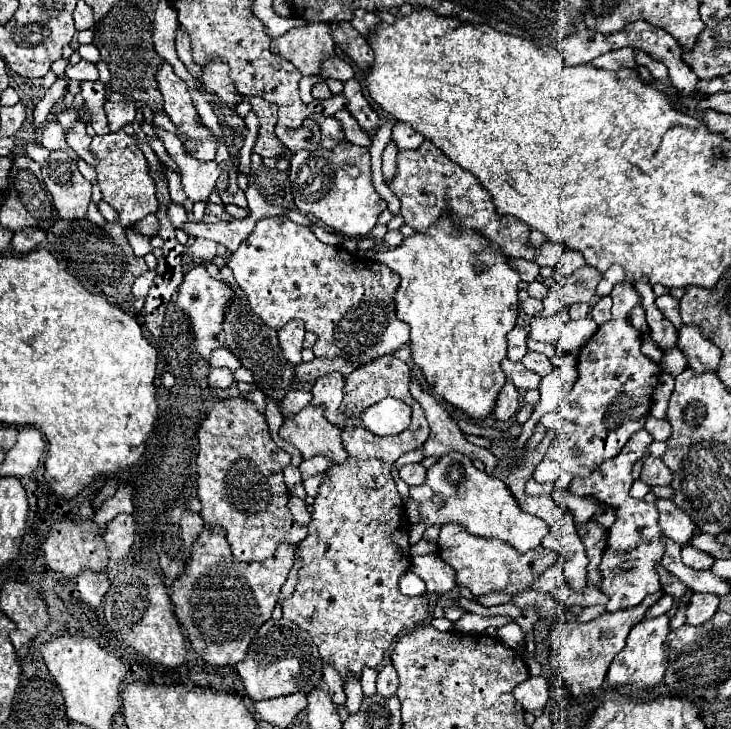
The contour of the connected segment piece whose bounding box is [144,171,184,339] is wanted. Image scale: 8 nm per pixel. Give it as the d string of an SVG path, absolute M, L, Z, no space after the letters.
M152 171L152 177L154 177L154 181L156 181L156 185L158 185L158 201L160 201L160 211L156 213L158 215L158 219L160 219L160 231L158 231L158 235L164 239L164 253L162 253L162 257L158 259L158 267L156 267L156 277L154 277L154 283L152 283L152 287L150 287L150 291L148 291L148 295L146 295L146 303L144 303L144 313L146 313L146 317L144 317L144 323L146 323L146 327L148 327L148 331L152 333L152 337L154 339L162 339L162 333L160 333L160 325L162 325L162 319L164 319L164 311L166 311L166 305L170 303L170 299L172 299L172 295L176 293L176 289L178 289L178 285L180 285L180 281L182 281L182 253L184 253L184 247L176 241L176 235L174 235L174 227L172 227L172 223L166 219L166 205L170 203L170 195L168 195L168 189L166 189L166 181L158 175L158 171Z

